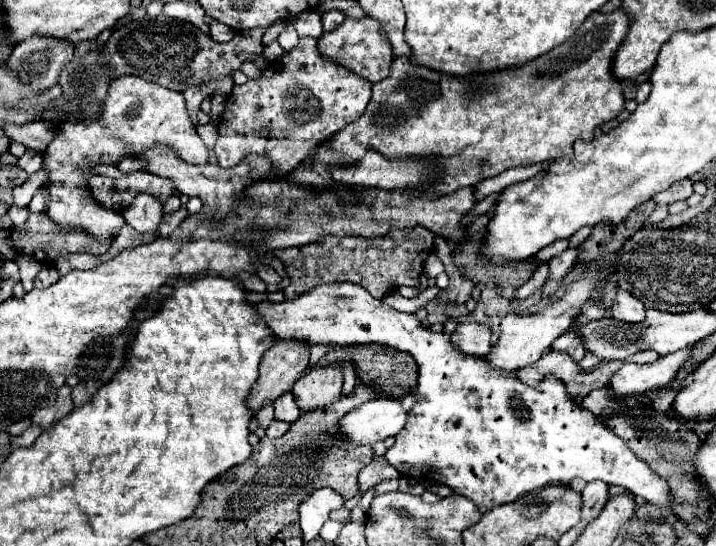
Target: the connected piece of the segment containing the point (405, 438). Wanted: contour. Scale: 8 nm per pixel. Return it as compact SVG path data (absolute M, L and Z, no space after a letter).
M335 283L317 285L315 289L299 295L293 301L261 301L255 305L259 317L273 331L275 339L297 339L309 345L355 345L355 343L383 343L399 351L413 355L419 379L415 405L409 409L409 421L395 435L395 445L387 449L385 459L397 469L405 471L405 477L435 479L453 489L453 493L471 499L477 507L493 509L515 501L517 497L543 489L555 481L571 481L581 477L583 481L601 479L605 483L615 483L627 487L631 493L643 497L657 507L671 507L669 485L665 479L657 477L631 449L593 413L581 409L575 403L561 381L555 377L543 379L537 387L523 385L515 373L501 373L491 369L483 359L461 355L449 341L445 333L433 333L425 329L415 315L399 313L375 299L363 287L355 283Z

